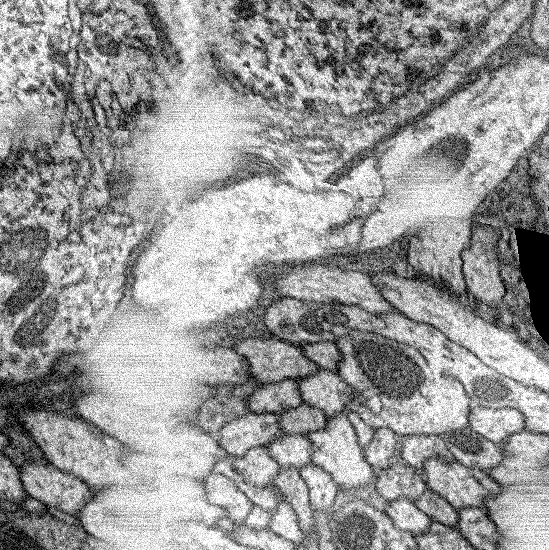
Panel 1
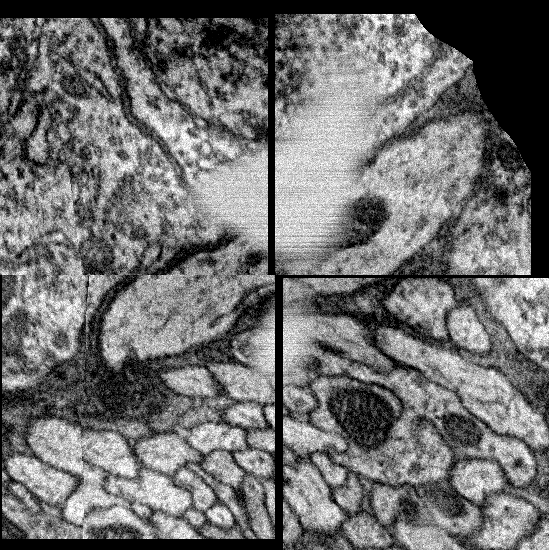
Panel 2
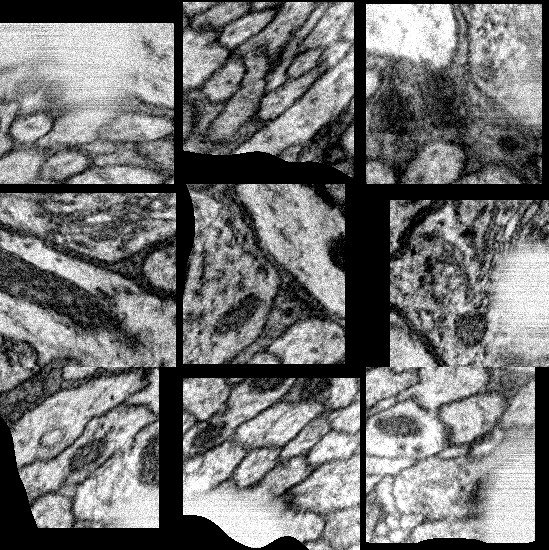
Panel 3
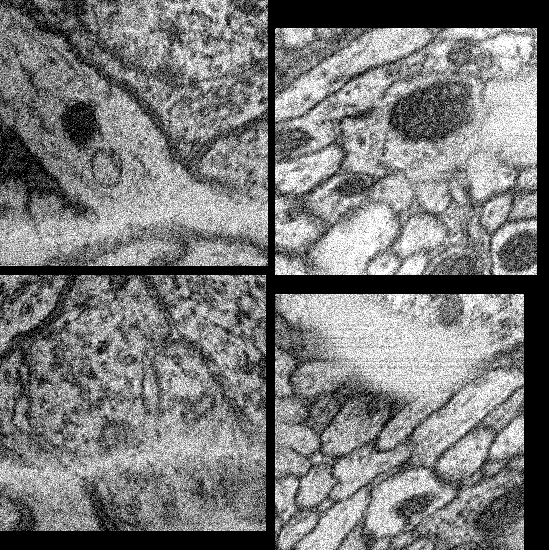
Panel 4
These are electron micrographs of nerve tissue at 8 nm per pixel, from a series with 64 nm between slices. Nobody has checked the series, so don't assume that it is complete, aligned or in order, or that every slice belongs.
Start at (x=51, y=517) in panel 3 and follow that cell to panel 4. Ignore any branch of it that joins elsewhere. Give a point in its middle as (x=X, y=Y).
(x=300, y=175)

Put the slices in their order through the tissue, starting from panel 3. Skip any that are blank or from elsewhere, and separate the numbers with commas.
3, 2, 1, 4

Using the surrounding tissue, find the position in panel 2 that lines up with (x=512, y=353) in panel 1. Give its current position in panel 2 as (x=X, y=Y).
(x=491, y=395)

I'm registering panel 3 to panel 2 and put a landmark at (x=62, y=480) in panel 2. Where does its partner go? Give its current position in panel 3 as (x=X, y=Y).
(x=461, y=410)

